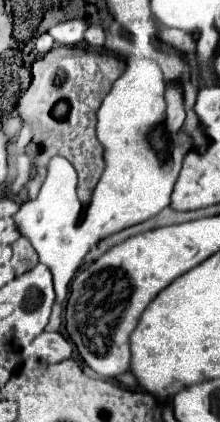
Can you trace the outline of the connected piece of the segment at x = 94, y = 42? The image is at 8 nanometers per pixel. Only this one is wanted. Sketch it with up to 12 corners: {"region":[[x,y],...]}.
{"region":[[90,26],[84,42],[92,48],[104,46],[104,30]]}

